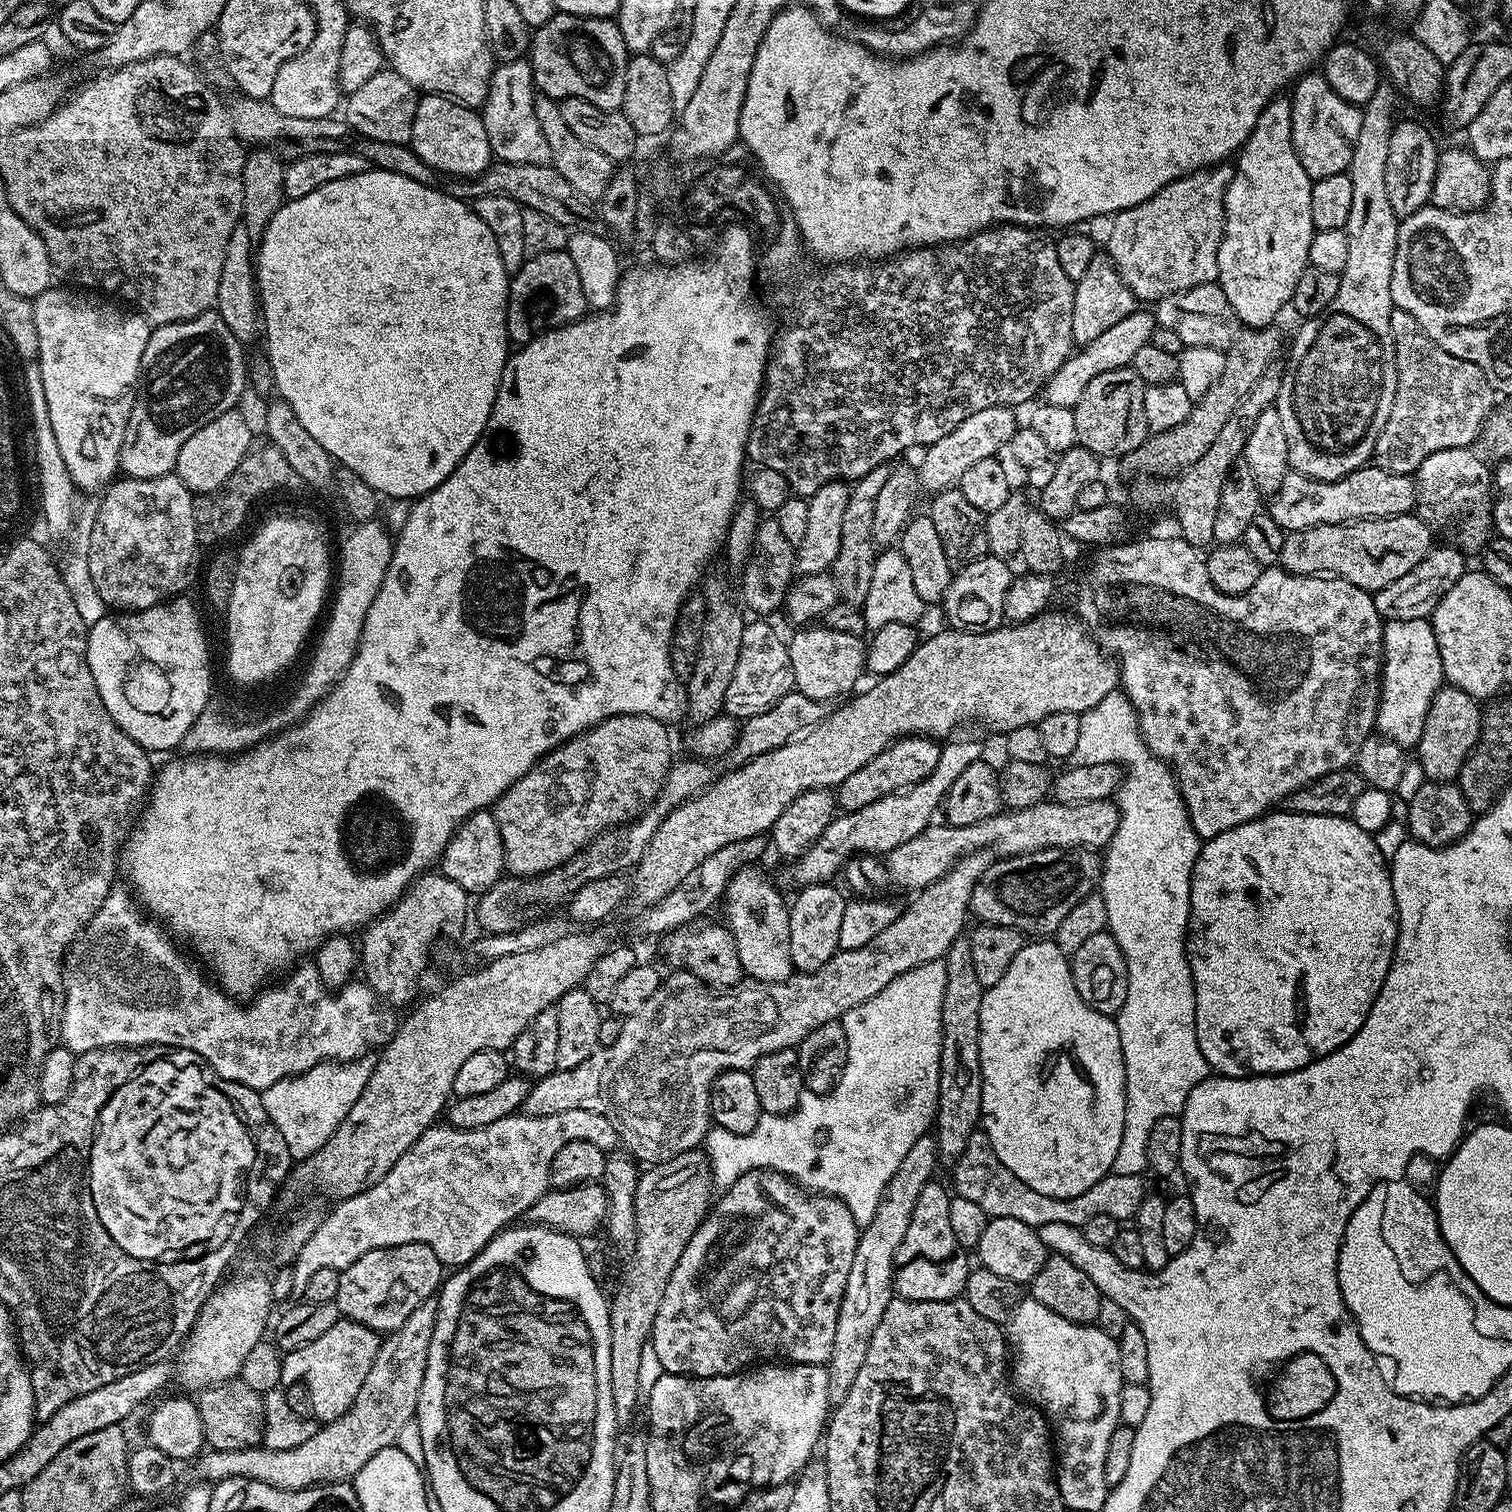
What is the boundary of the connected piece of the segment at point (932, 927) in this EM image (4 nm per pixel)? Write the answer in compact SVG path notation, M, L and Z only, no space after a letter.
M983 851L973 852L971 856L957 862L951 870L942 878L938 878L938 882L934 882L930 886L919 889L915 893L916 896L908 904L908 909L901 911L897 915L894 922L890 922L890 926L886 926L886 930L882 930L882 934L878 934L878 938L874 938L871 942L866 942L866 946L860 946L858 950L840 950L835 956L830 958L830 962L826 962L826 966L822 966L822 970L817 972L802 972L794 974L787 982L758 982L751 978L741 979L739 984L731 984L729 988L714 988L711 984L702 982L694 974L683 970L673 971L672 976L665 975L661 979L658 990L654 990L654 994L650 998L650 1002L645 1002L642 1010L638 1010L638 1014L630 1014L623 1017L624 1025L622 1026L622 1034L618 1034L615 1042L610 1042L610 1046L605 1048L597 1048L596 1053L590 1058L586 1058L586 1062L582 1062L582 1066L574 1066L573 1068L562 1068L550 1073L548 1076L541 1076L535 1081L533 1088L526 1098L522 1109L523 1115L526 1116L545 1116L546 1114L562 1114L562 1110L590 1110L590 1114L602 1114L602 1118L606 1118L606 1122L610 1122L610 1126L614 1126L619 1143L637 1161L643 1162L645 1165L665 1164L670 1158L678 1158L678 1154L690 1152L699 1149L704 1143L704 1137L708 1135L710 1127L710 1094L712 1093L712 1083L715 1082L722 1073L730 1070L751 1069L756 1059L765 1056L771 1052L777 1052L783 1048L796 1048L802 1043L812 1030L818 1029L823 1023L839 1021L850 1010L854 1010L856 1006L862 1006L862 1002L866 1002L870 998L874 998L874 994L884 992L886 986L890 986L890 982L894 982L894 978L898 978L902 974L906 974L906 970L914 970L918 966L922 966L931 960L938 960L947 957L950 946L956 940L961 939L964 928L964 919L969 919L970 907L972 904L972 891L974 886L980 880L980 875L987 870L990 863L989 857L986 858Z

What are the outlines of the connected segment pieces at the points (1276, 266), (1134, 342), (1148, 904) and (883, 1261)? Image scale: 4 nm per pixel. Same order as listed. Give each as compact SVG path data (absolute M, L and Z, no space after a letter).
M1274 98L1258 114L1258 122L1250 138L1234 160L1232 181L1224 195L1224 237L1218 246L1218 283L1222 294L1234 306L1241 325L1248 328L1266 328L1283 308L1292 303L1294 286L1302 278L1302 270L1309 267L1308 255L1313 226L1310 218L1310 190L1314 181L1302 170L1294 150L1292 129L1292 101Z
M1143 310L1132 312L1126 318L1122 318L1122 322L1114 322L1114 326L1110 326L1110 330L1105 330L1099 338L1094 338L1094 342L1073 351L1068 360L1062 362L1060 369L1044 385L1043 399L1054 406L1075 408L1082 390L1086 390L1086 386L1091 380L1098 378L1098 374L1106 374L1106 370L1129 367L1134 354L1138 354L1138 350L1142 350L1142 346L1152 343L1152 332L1157 327L1155 315L1151 311L1143 312Z
M1123 690L1106 694L1098 706L1080 713L1080 721L1082 734L1070 758L1072 764L1110 762L1126 766L1118 789L1120 821L1114 838L1102 856L1098 892L1106 902L1107 931L1118 942L1128 971L1126 1002L1122 1002L1122 1010L1114 1017L1118 1038L1122 1038L1122 1058L1126 1066L1126 1126L1122 1130L1122 1142L1118 1145L1111 1175L1139 1176L1148 1168L1146 1142L1150 1142L1154 1122L1158 1122L1158 1118L1180 1116L1186 1106L1186 1098L1190 1098L1190 1090L1210 1075L1206 1058L1202 1058L1202 1050L1198 1046L1196 995L1188 961L1192 871L1202 841L1188 816L1172 769L1146 746L1140 733L1140 719L1136 717L1134 706Z
M926 1134L918 1138L918 1142L910 1146L906 1158L902 1158L902 1166L898 1166L894 1178L890 1178L874 1218L870 1218L870 1222L863 1225L858 1250L854 1250L854 1262L850 1265L850 1274L846 1278L842 1306L838 1310L832 1357L826 1365L830 1401L833 1405L840 1404L842 1398L846 1398L850 1386L854 1386L854 1378L858 1378L858 1370L862 1370L862 1362L866 1362L870 1338L874 1338L874 1330L878 1330L878 1322L882 1322L882 1314L886 1314L886 1306L890 1306L894 1298L894 1254L898 1246L902 1246L902 1238L906 1238L906 1229L910 1226L914 1206L918 1206L918 1194L922 1194L922 1186L933 1183L935 1176L932 1175L936 1172L939 1155L935 1135Z

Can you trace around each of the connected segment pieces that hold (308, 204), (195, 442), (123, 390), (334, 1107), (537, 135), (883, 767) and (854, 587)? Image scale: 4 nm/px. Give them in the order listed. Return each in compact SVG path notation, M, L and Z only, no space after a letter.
M369 170L350 178L338 178L338 182L326 182L326 186L318 186L318 190L306 194L306 198L281 204L258 242L254 263L262 340L268 343L266 355L272 367L272 383L279 399L285 400L290 410L298 414L298 422L302 422L314 442L318 442L337 465L354 470L366 486L384 498L412 502L446 482L484 433L502 370L510 355L506 326L510 274L502 266L494 234L490 234L486 222L482 222L465 201L446 194L439 187L414 182L414 178L402 174Z
M240 410L218 414L214 422L206 422L202 430L194 430L194 434L186 438L182 450L178 450L174 474L193 494L218 492L225 487L234 470L238 470L238 462L242 462L246 450L253 443L252 428Z
M53 286L32 300L34 326L38 326L38 363L42 390L46 393L46 410L50 410L50 427L54 429L54 438L66 462L66 470L70 470L70 478L77 488L96 494L117 479L120 447L136 401L142 354L153 325L135 310L119 303L107 304L103 295L68 288Z
M368 1054L347 1062L325 1062L297 1076L287 1076L282 1082L274 1082L274 1086L260 1092L262 1106L266 1106L266 1114L278 1126L278 1134L282 1134L293 1161L305 1160L326 1146L330 1134L350 1114L350 1106L358 1102L358 1094L362 1094L370 1078L373 1063L373 1057Z
M527 59L506 60L493 67L488 97L482 105L482 115L486 138L496 160L515 164L548 164L551 161L550 146L546 146L542 126L538 126L538 118L534 118L537 95L538 89L532 82L532 66Z
M903 736L901 740L895 740L882 754L878 754L862 770L854 770L846 782L842 782L835 789L836 803L845 813L858 810L862 806L870 806L870 802L878 802L891 792L898 792L909 788L911 784L917 784L927 778L938 766L941 745L935 739L926 736Z
M879 464L874 470L870 470L870 474L851 485L846 511L842 517L842 546L838 546L838 558L834 558L830 569L831 579L840 583L840 595L845 604L863 605L866 590L870 590L870 578L874 574L874 562L878 555L878 545L871 534L874 508L889 473L888 464Z

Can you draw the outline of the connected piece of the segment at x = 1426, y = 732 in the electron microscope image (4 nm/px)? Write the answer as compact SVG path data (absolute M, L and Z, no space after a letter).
M1442 686L1426 710L1426 722L1422 726L1422 738L1414 749L1415 759L1419 760L1424 771L1425 781L1455 781L1468 755L1475 750L1480 741L1481 701L1475 700L1466 690Z

